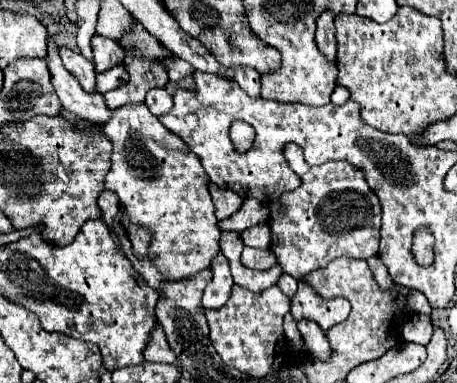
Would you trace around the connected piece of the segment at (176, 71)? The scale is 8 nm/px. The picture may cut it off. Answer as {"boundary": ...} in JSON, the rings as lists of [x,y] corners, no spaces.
{"boundary":[[[168,58],[166,70],[168,70],[170,82],[178,82],[178,80],[182,80],[182,78],[186,78],[188,74],[194,72],[194,68],[192,68],[188,62],[184,62],[184,60],[180,58],[172,58],[172,60]]]}

